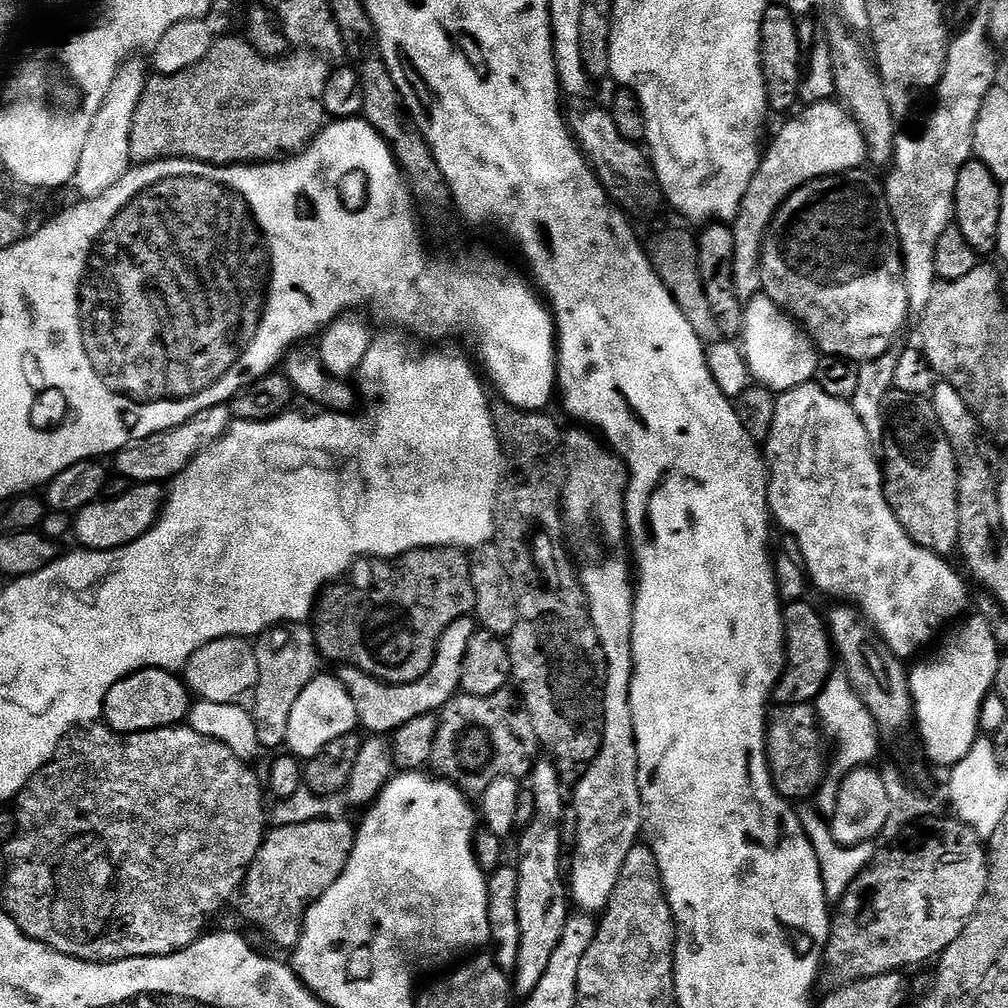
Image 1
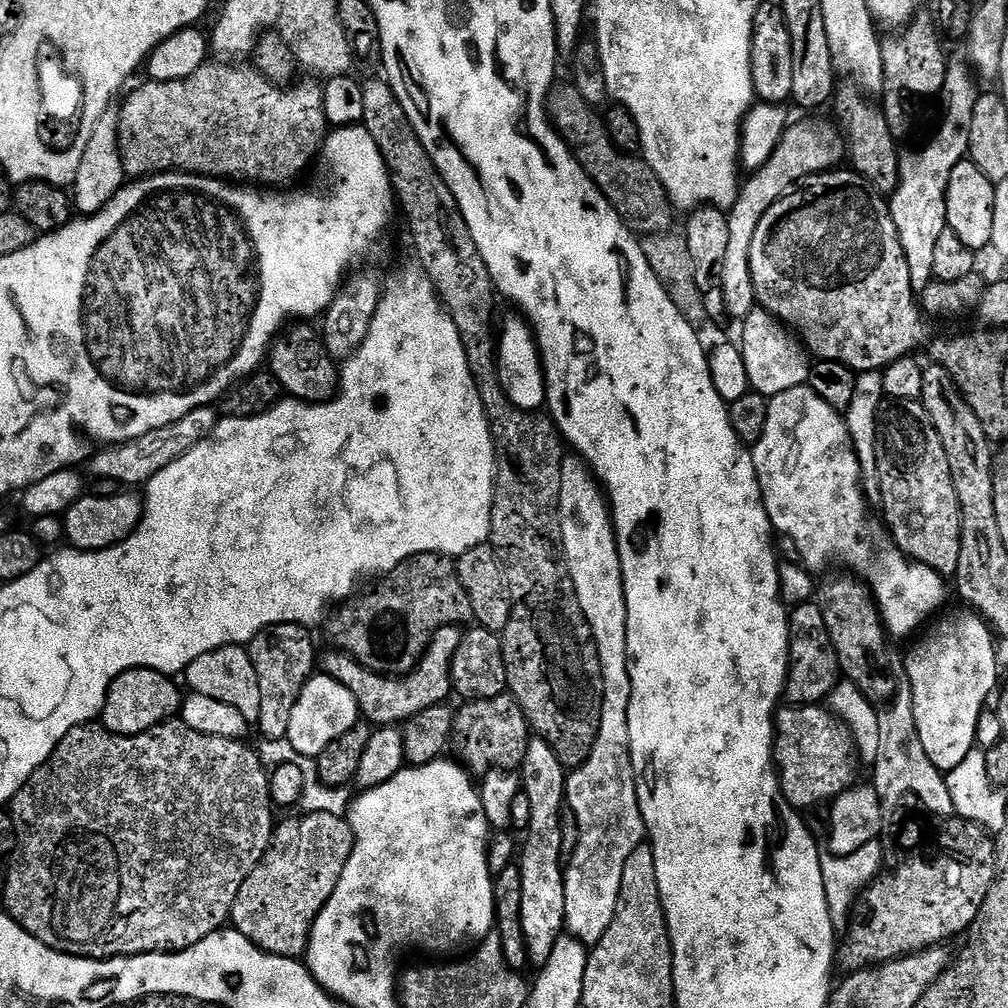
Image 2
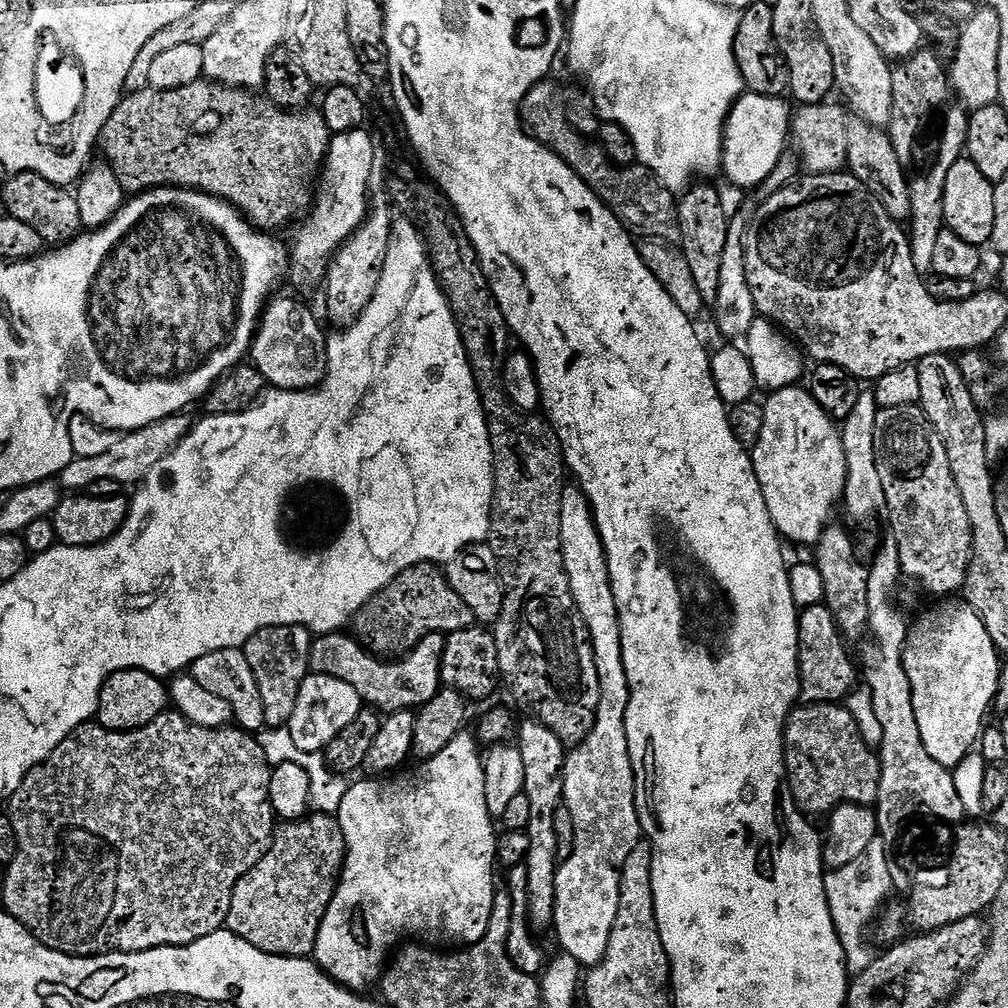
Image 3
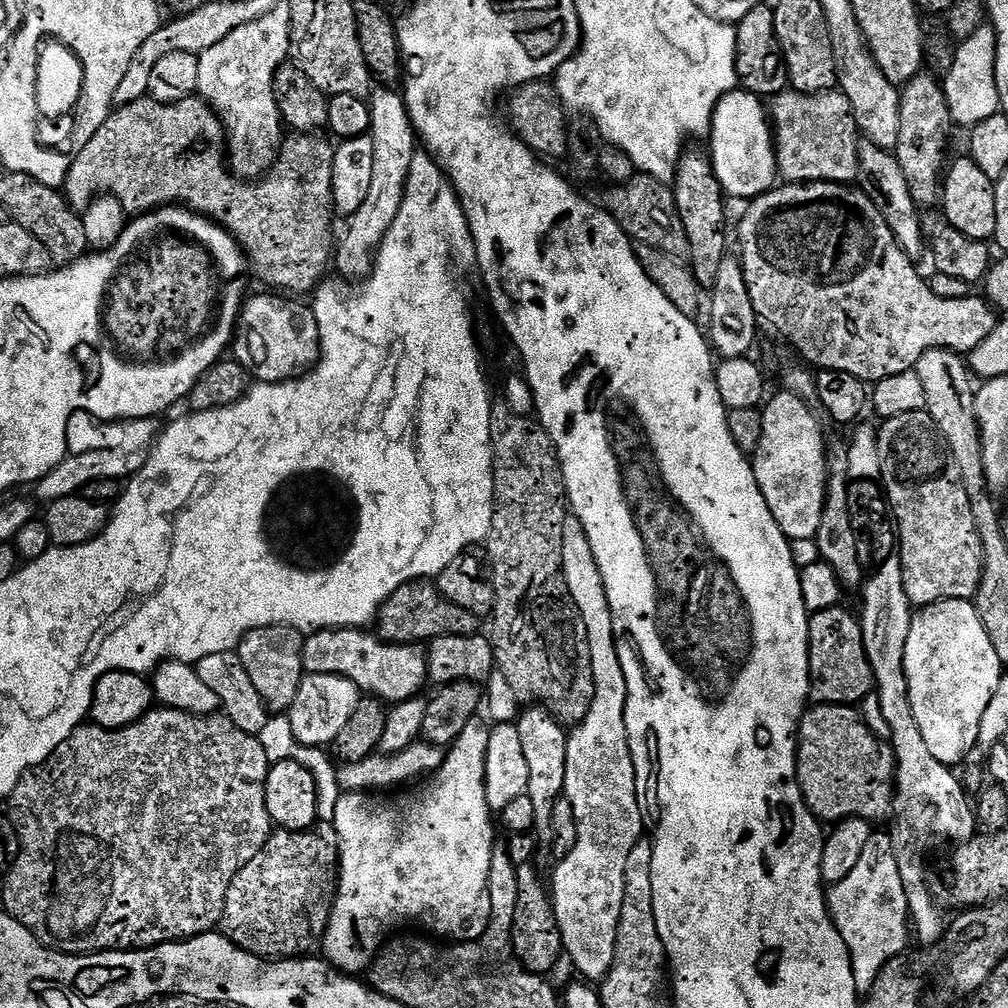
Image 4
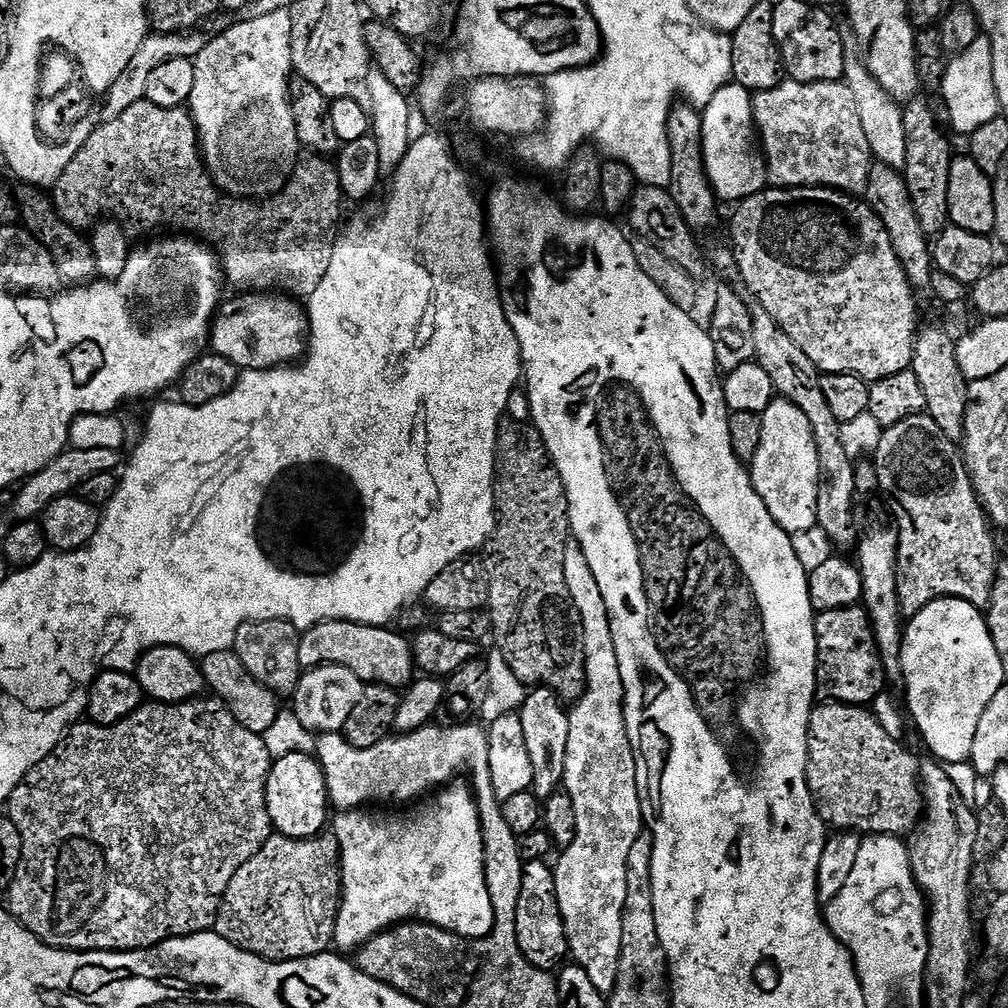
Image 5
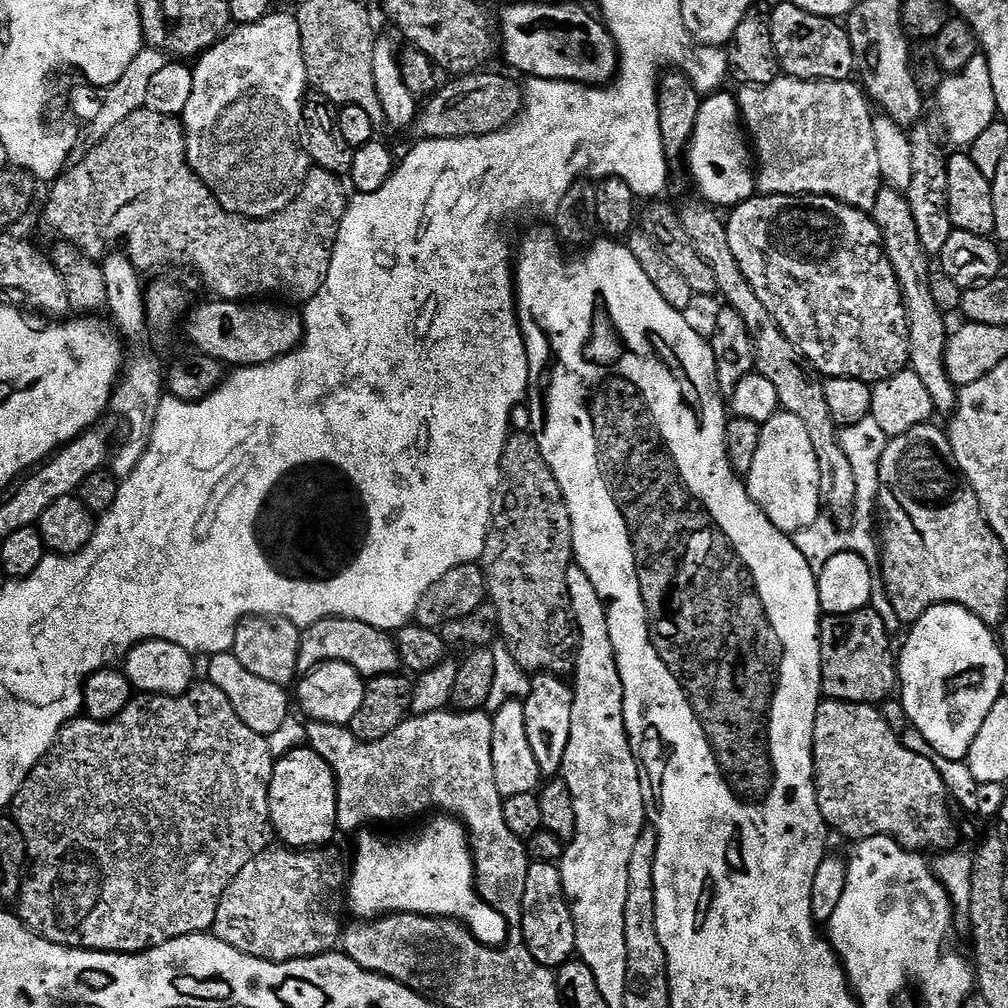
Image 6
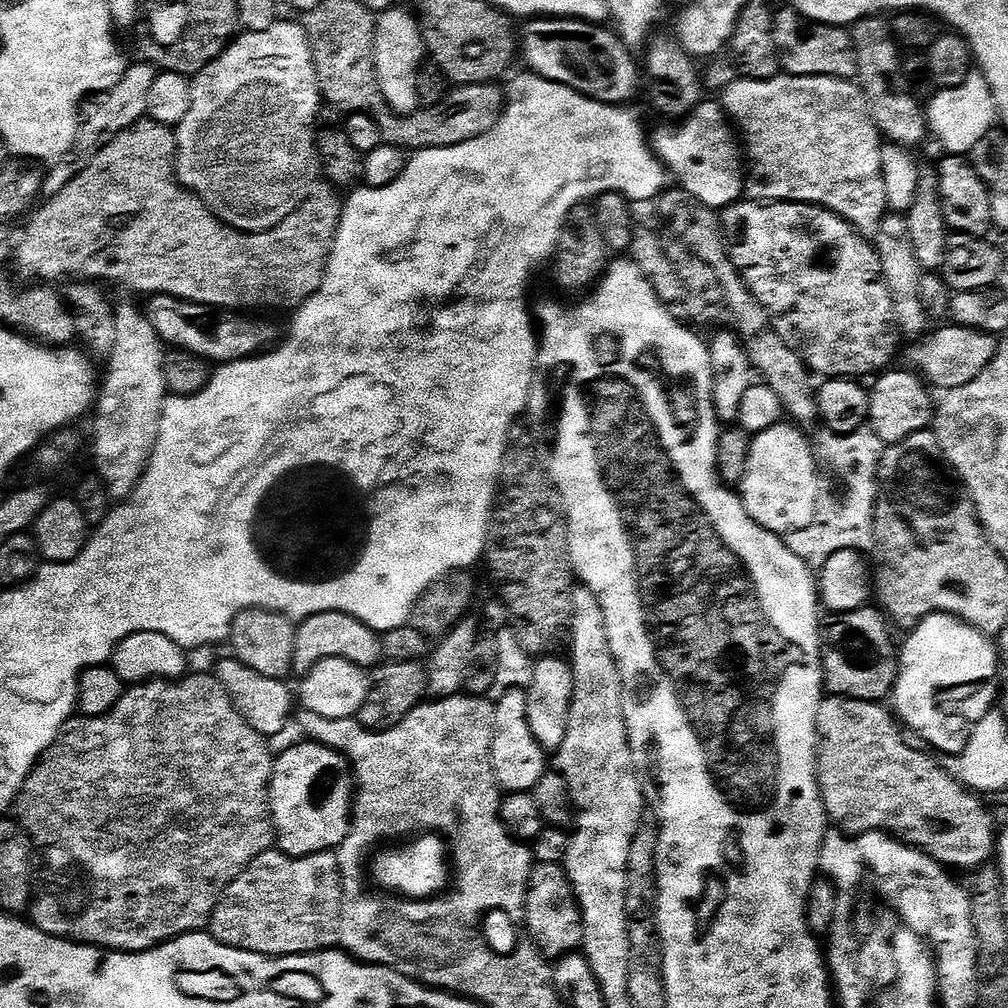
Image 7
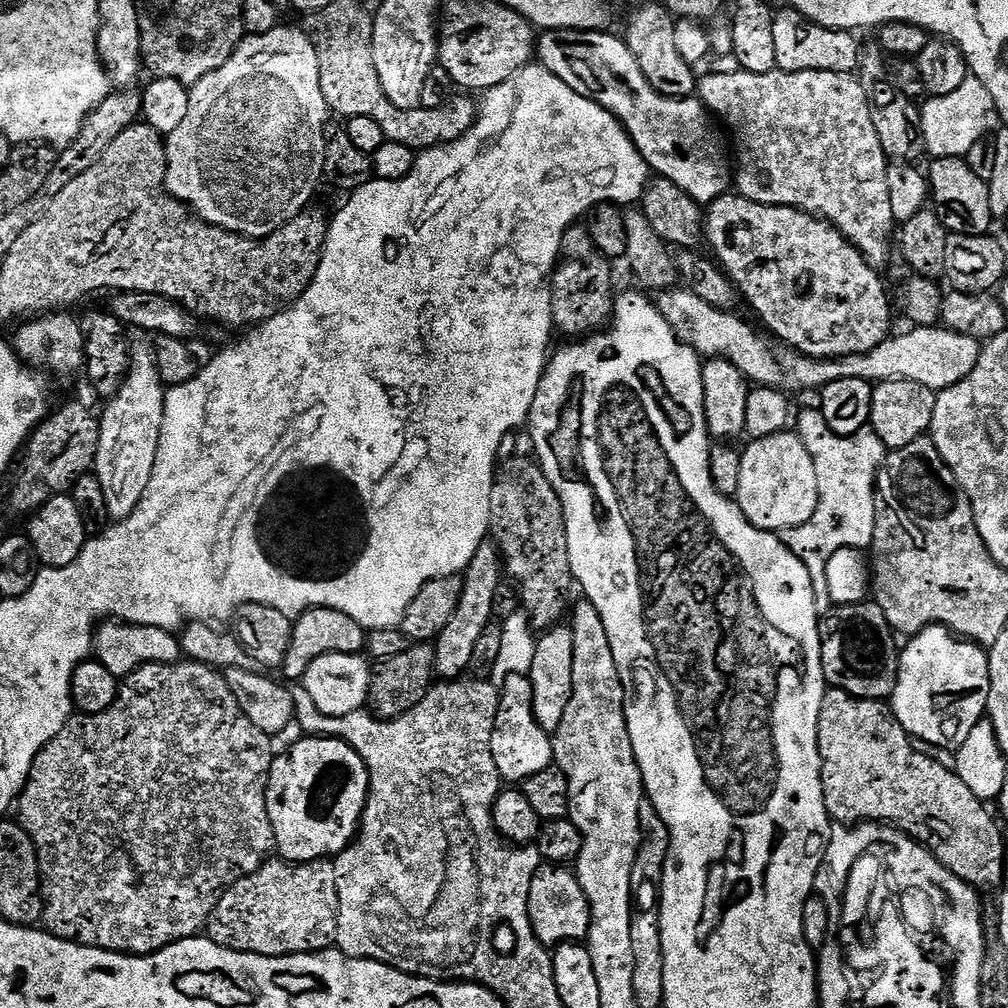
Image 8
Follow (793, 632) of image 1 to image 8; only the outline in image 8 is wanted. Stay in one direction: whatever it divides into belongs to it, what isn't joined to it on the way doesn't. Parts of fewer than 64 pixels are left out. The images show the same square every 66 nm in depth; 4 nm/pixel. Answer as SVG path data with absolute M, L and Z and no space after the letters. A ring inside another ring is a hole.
M865 602L833 607L820 621L820 653L825 685L828 688L840 688L858 700L887 701L894 694L896 679L900 673L901 649L898 644L896 648L895 639L897 640L897 637L890 622L886 622L886 614L882 614L882 606Z

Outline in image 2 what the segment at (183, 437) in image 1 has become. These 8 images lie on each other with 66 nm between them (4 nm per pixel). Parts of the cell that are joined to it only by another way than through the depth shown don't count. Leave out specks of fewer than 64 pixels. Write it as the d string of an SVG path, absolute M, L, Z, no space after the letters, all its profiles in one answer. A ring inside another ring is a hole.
M213 405L198 406L190 410L190 414L178 418L178 422L170 422L170 426L150 430L150 434L142 434L142 438L127 440L125 444L101 447L99 449L101 452L92 460L93 477L96 480L114 478L114 482L118 482L121 486L147 485L148 480L154 478L154 474L158 474L158 470L166 470L170 462L182 458L186 450L190 450L195 444L202 442L202 438L210 435L217 419L218 412Z

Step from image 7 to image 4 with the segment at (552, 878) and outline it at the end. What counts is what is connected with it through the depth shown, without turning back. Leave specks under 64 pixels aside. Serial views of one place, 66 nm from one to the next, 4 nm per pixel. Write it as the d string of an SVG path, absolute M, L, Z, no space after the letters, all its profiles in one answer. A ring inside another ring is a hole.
M535 863L517 867L518 906L514 909L514 930L512 931L512 949L527 972L547 977L548 971L565 955L562 934L558 930L556 915L552 909L552 898L547 883L540 881L540 872Z

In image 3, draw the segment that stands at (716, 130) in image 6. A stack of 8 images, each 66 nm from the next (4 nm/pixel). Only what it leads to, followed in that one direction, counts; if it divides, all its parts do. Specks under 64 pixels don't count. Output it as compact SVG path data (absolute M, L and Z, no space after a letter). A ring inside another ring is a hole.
M745 91L736 99L736 104L724 123L722 165L723 175L728 175L728 180L734 187L755 190L762 182L766 182L766 178L770 178L770 174L774 174L790 144L793 115L793 105L778 96L763 96Z

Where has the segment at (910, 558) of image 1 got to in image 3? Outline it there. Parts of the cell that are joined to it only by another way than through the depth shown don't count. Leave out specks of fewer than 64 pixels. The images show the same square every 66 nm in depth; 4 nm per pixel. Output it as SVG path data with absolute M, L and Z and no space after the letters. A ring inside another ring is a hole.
M807 387L778 389L767 398L763 401L762 438L750 450L754 474L758 474L758 486L762 486L776 531L785 541L814 546L833 519L832 507L844 499L848 466L841 429L814 402Z

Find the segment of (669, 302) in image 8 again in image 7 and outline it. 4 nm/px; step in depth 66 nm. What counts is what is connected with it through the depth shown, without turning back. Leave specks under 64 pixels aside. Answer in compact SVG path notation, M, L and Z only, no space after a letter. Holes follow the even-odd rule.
M959 326L947 327L940 328L937 332L935 329L931 334L911 345L913 364L911 367L933 389L947 390L966 386L966 382L974 382L974 378L978 378L978 374L982 374L982 370L986 370L986 366L990 366L996 353L998 340L993 333Z

